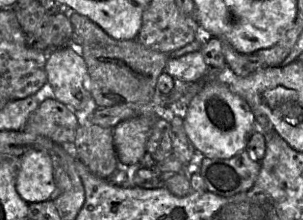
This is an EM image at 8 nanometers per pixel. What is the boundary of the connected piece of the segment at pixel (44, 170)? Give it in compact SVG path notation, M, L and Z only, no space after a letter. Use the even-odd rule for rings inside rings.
M30 151L18 160L16 191L28 204L56 197L55 162L43 151Z

